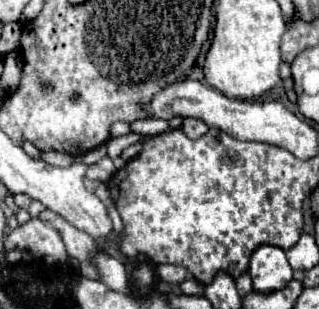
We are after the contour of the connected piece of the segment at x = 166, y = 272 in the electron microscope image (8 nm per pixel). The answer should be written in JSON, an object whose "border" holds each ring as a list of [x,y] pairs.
{"border":[[[158,265],[156,271],[164,281],[168,281],[172,285],[180,285],[188,279],[194,279],[194,275],[186,267],[180,267],[180,265]]]}

